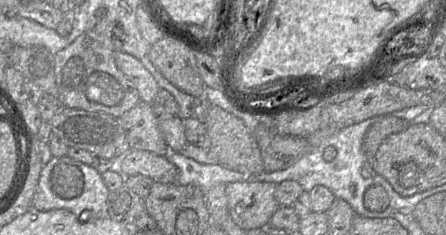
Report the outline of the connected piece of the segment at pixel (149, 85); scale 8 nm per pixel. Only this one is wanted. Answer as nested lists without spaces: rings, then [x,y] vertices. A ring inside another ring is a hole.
[[[120,51],[114,52],[114,61],[119,70],[134,84],[140,101],[152,105],[161,89],[142,62],[134,56]]]

